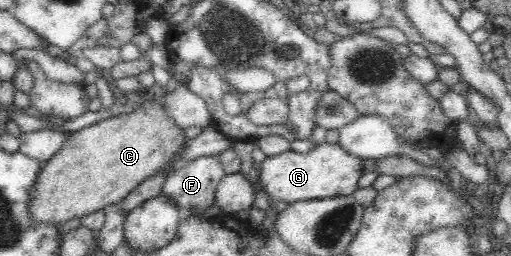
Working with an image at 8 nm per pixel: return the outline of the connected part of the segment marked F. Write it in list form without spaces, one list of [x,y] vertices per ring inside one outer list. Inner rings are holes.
[[[207,155],[179,165],[164,181],[162,192],[178,204],[178,211],[187,218],[193,207],[207,208],[214,203],[214,192],[225,175],[216,156]]]

